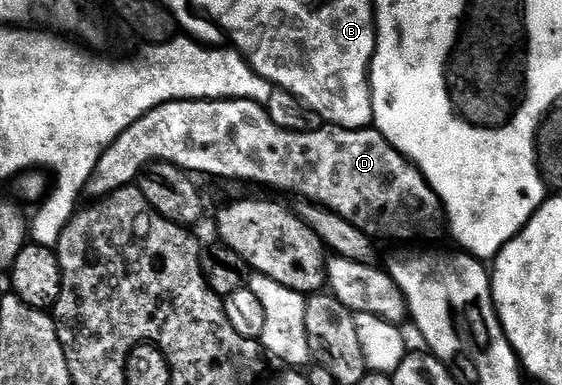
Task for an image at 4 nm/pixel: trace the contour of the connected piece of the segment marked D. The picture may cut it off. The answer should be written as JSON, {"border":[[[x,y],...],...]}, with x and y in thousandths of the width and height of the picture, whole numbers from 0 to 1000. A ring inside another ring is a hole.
{"border":[[[299,262],[226,330],[226,340],[190,382],[169,444],[149,473],[151,491],[160,514],[190,512],[206,491],[238,478],[258,431],[283,418],[317,429],[343,455],[374,449],[379,460],[416,460],[422,470],[452,470],[457,481],[530,501],[530,514],[587,543],[665,621],[763,626],[795,595],[792,538],[762,465],[669,330],[610,335],[580,322],[552,345],[527,345],[489,322],[477,281],[456,262]]]}

